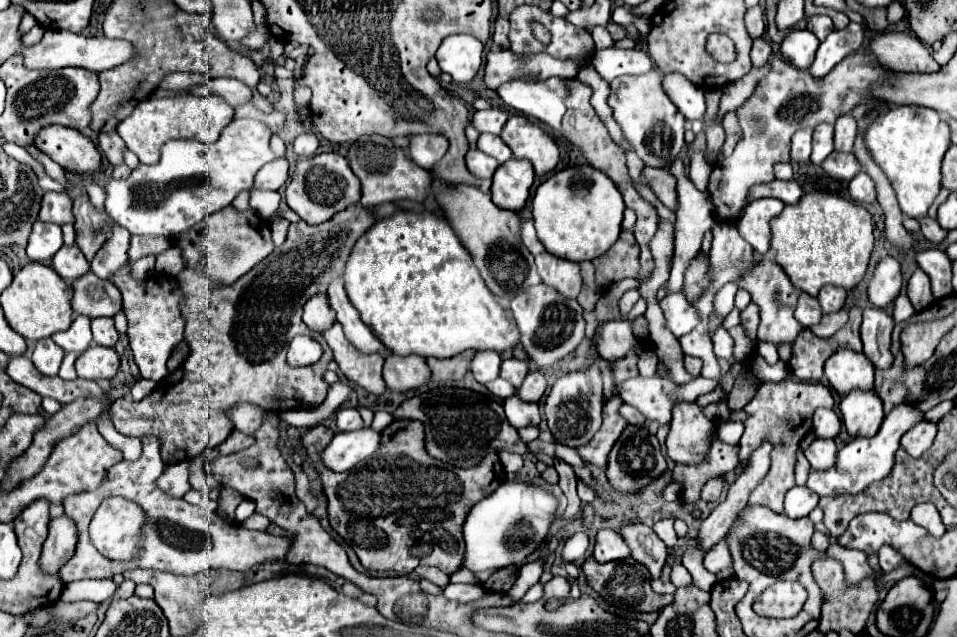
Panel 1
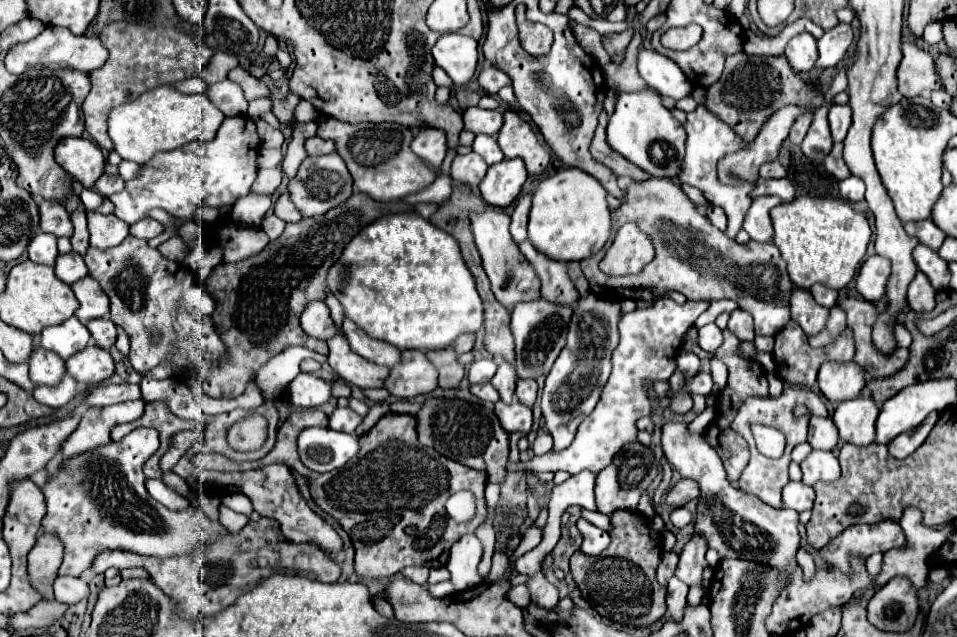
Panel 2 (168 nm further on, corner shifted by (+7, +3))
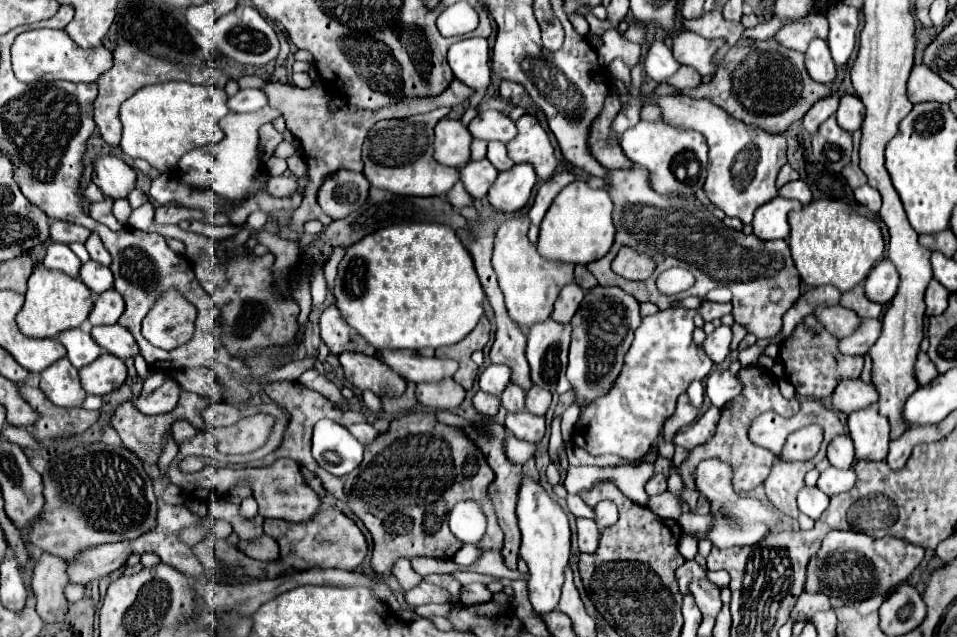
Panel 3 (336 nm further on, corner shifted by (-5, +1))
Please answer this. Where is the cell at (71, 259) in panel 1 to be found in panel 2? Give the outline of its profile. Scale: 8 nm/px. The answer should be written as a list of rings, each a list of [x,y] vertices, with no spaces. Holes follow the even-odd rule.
[[[70,251],[70,253],[58,253],[56,263],[54,263],[54,273],[64,283],[72,285],[74,281],[86,277],[88,269],[86,269],[84,259],[76,251]]]

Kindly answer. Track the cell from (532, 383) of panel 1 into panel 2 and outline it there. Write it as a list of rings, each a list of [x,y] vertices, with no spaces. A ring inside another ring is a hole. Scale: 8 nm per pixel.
[[[518,379],[518,385],[516,385],[516,395],[520,399],[520,403],[532,407],[534,401],[536,401],[536,381],[534,379]]]

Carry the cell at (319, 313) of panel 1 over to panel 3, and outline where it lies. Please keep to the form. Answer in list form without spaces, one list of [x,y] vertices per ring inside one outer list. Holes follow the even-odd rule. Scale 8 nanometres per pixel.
[[[332,305],[324,309],[320,315],[320,337],[330,349],[332,355],[340,355],[344,351],[374,355],[376,349],[368,345],[352,327],[348,327],[340,315],[340,311]]]

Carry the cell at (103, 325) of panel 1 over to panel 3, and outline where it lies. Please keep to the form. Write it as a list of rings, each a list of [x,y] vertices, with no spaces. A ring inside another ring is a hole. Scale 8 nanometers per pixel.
[[[106,325],[106,327],[94,327],[92,331],[94,341],[106,349],[108,353],[120,357],[120,359],[128,359],[128,357],[136,357],[140,353],[134,337],[130,335],[128,329],[124,329],[122,325]]]

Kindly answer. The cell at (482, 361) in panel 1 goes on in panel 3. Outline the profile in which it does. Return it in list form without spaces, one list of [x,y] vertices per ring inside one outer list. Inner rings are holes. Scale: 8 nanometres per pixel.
[[[488,365],[480,375],[480,389],[484,393],[494,393],[500,397],[500,393],[510,383],[510,369],[506,365]]]

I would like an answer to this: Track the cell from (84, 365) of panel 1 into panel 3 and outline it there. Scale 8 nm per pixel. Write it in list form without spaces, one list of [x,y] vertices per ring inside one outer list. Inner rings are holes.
[[[110,353],[100,355],[94,363],[80,369],[80,381],[88,395],[106,395],[126,381],[126,365]]]

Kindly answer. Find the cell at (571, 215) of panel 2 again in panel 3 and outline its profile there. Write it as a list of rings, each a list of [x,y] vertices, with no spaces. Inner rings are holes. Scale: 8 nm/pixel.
[[[576,179],[564,187],[540,223],[538,251],[552,259],[574,265],[586,265],[604,257],[614,243],[616,227],[612,223],[612,201],[604,189],[592,189],[586,181]]]

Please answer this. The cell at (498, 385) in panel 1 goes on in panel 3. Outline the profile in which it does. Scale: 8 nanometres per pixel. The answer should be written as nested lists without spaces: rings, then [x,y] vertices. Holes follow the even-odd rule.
[[[478,391],[478,393],[474,395],[472,403],[474,403],[474,409],[476,409],[478,413],[488,415],[488,417],[494,417],[494,415],[498,413],[498,409],[500,409],[500,399],[498,399],[498,397],[492,397],[492,395],[488,395],[488,393],[482,393],[482,391]]]

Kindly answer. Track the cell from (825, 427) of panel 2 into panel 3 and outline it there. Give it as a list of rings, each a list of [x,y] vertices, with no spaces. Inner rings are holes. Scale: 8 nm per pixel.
[[[840,435],[828,445],[828,461],[838,469],[850,469],[854,463],[854,447],[848,435]]]

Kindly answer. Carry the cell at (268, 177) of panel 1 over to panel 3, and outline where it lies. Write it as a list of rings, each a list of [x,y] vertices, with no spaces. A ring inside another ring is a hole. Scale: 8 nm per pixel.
[[[280,175],[280,177],[270,177],[268,181],[268,193],[272,197],[288,197],[298,189],[298,181],[292,175]]]

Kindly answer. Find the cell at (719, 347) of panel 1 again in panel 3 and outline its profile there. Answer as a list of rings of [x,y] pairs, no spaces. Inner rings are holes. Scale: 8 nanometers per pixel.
[[[718,325],[710,335],[706,335],[702,349],[714,363],[722,363],[726,355],[730,353],[730,341],[732,341],[732,331],[726,325]]]

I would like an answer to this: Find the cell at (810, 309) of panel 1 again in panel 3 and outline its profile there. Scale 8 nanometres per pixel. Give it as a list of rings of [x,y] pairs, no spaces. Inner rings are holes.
[[[836,305],[836,307],[818,307],[814,313],[824,323],[824,327],[838,339],[852,335],[858,329],[860,321],[862,321],[856,313],[852,313],[850,309],[840,307],[840,305]]]

